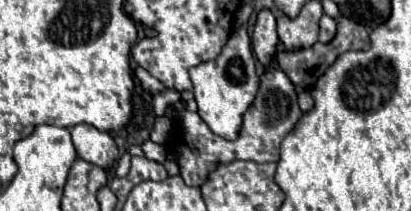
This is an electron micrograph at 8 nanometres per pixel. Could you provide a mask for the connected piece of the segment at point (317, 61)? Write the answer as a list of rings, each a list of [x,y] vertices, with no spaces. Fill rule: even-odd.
[[[340,17],[340,19],[338,19],[338,33],[336,33],[336,37],[332,39],[332,43],[328,43],[328,45],[316,43],[316,45],[312,45],[312,47],[308,47],[308,49],[298,49],[298,51],[294,51],[294,53],[288,53],[288,51],[278,53],[278,65],[280,65],[280,69],[290,77],[290,81],[292,81],[294,85],[306,87],[306,85],[312,85],[320,75],[324,75],[324,71],[326,71],[344,51],[350,51],[350,49],[352,49],[352,51],[366,51],[368,47],[370,47],[370,39],[368,39],[368,31],[364,29],[364,25],[354,23],[352,19]]]

